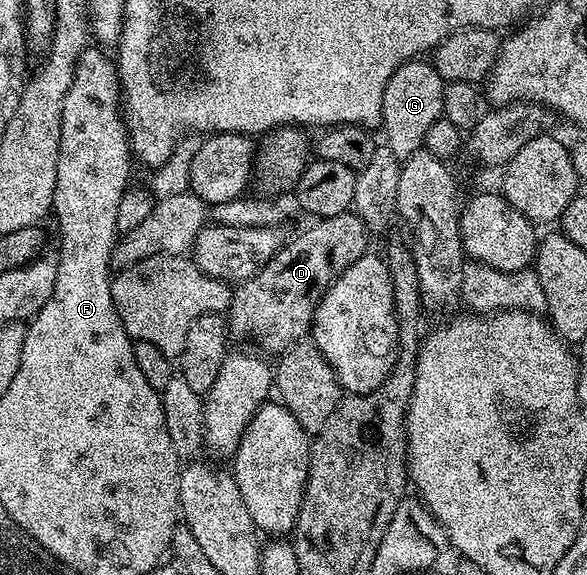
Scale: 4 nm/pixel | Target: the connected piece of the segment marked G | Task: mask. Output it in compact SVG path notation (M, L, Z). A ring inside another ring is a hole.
M417 57L401 63L394 77L390 77L382 97L380 121L382 132L384 131L383 142L401 161L423 148L426 129L430 129L430 125L434 125L434 121L441 119L444 114L442 93L446 81L438 73L435 62L423 63L424 61Z

